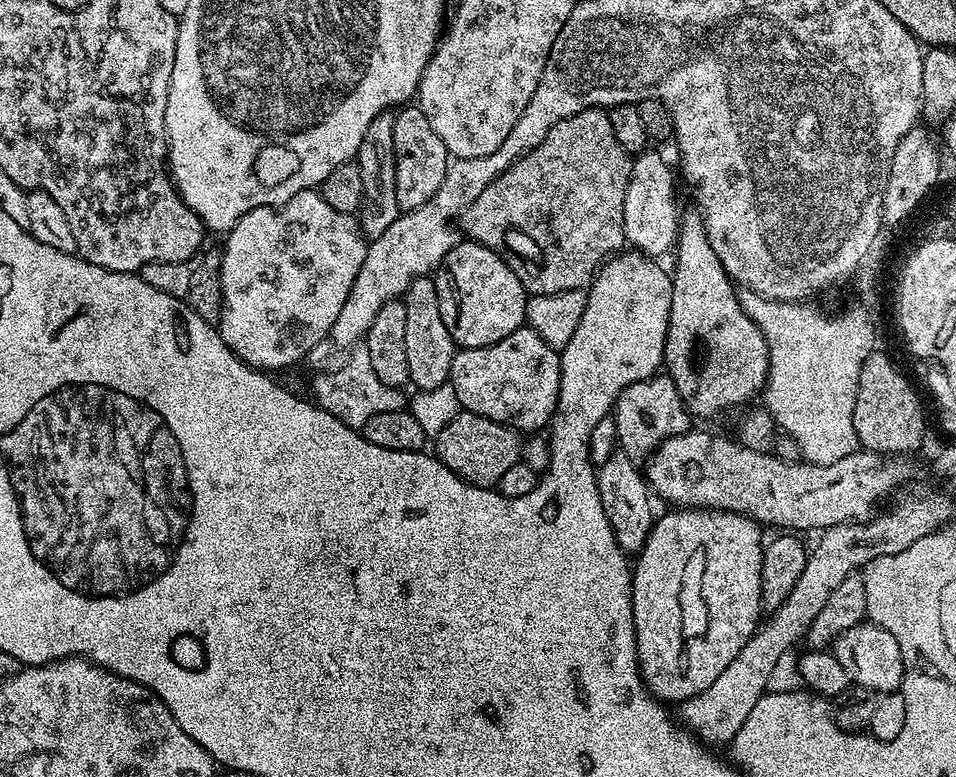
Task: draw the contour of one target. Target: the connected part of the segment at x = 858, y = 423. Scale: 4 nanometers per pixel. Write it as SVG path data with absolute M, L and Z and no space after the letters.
M881 350L868 354L862 362L858 378L858 394L854 402L856 443L863 451L887 457L903 457L924 440L924 408L912 384L896 369L896 364Z

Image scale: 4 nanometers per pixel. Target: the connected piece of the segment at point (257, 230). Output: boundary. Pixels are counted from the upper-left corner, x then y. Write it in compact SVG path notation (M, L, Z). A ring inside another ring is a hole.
M307 188L298 194L294 194L294 198L290 198L286 203L281 204L279 208L255 208L250 210L232 227L225 240L228 241L225 242L224 248L222 247L220 257L222 314L220 315L218 331L226 342L226 346L230 346L230 350L239 360L243 360L244 363L249 364L252 368L261 370L288 368L291 364L298 363L299 360L303 361L307 357L309 350L331 333L334 322L354 286L354 278L358 278L358 270L362 270L362 262L366 258L368 244L364 233L360 231L357 217L346 212L334 210L334 206L330 206L330 202L326 202L326 198L322 198L317 189Z

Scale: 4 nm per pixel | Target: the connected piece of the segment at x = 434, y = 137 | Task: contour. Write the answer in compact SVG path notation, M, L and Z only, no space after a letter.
M419 106L401 107L394 118L394 150L390 153L390 168L396 171L394 179L398 202L404 212L413 212L418 206L426 206L426 202L438 194L438 186L442 186L442 178L446 178L449 163L446 146L442 138L430 130L426 114L422 114Z

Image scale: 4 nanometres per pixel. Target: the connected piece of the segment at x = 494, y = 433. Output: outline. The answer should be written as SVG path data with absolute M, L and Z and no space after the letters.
M457 411L456 417L434 437L434 455L441 460L455 476L462 478L467 484L479 488L495 489L496 483L510 470L510 466L521 463L522 444L521 433L517 429L499 424L490 418L482 418L473 412Z

